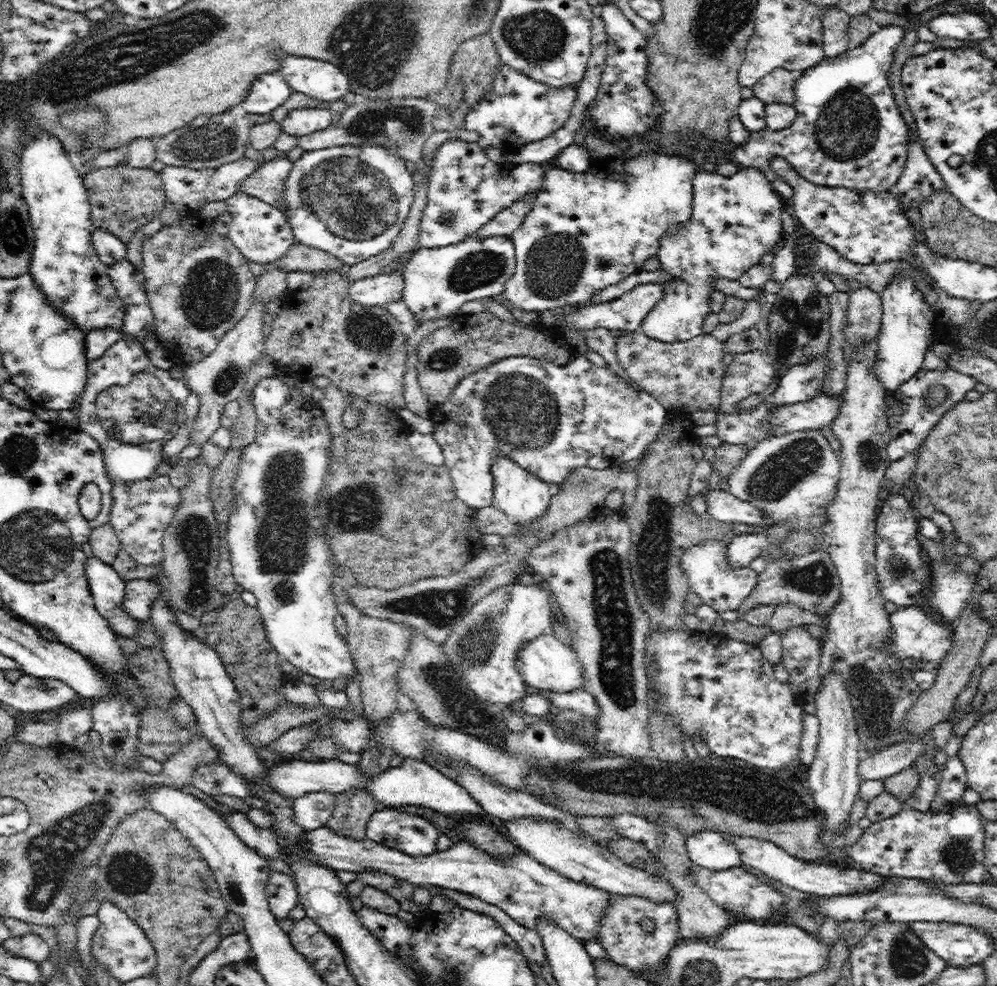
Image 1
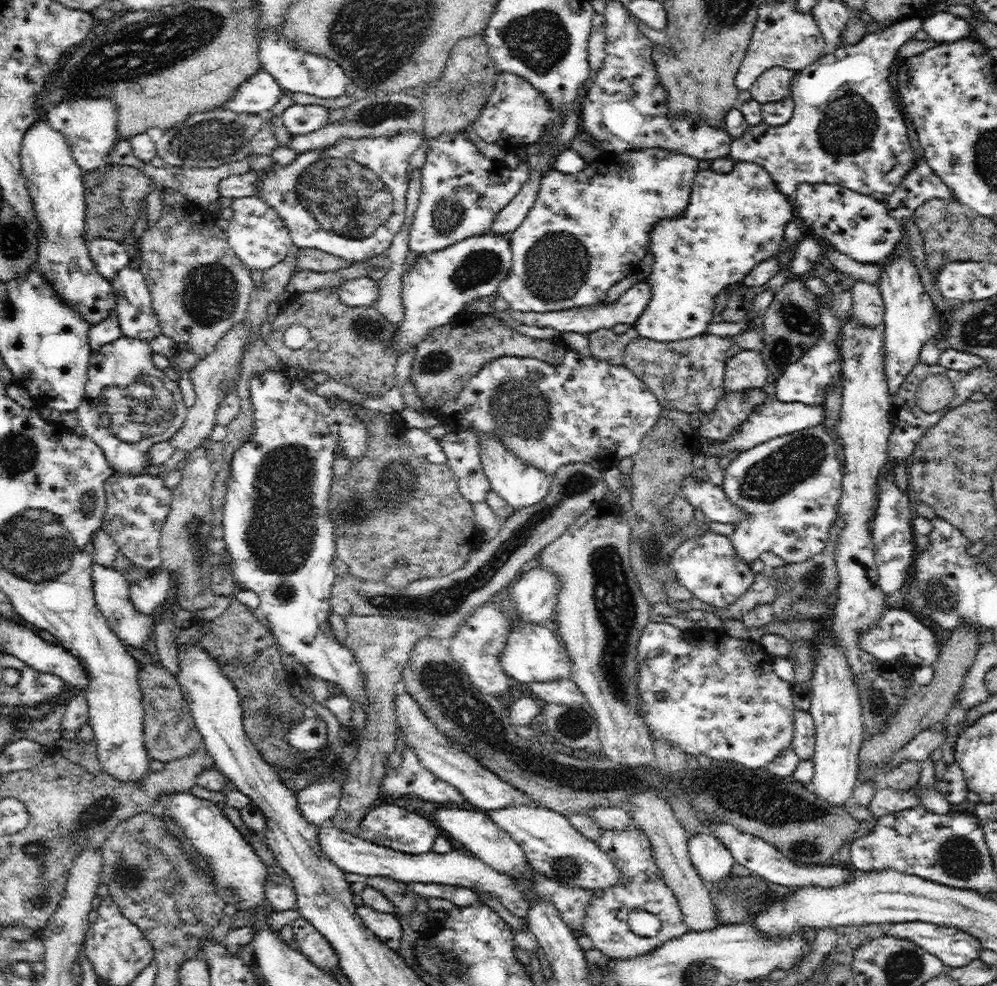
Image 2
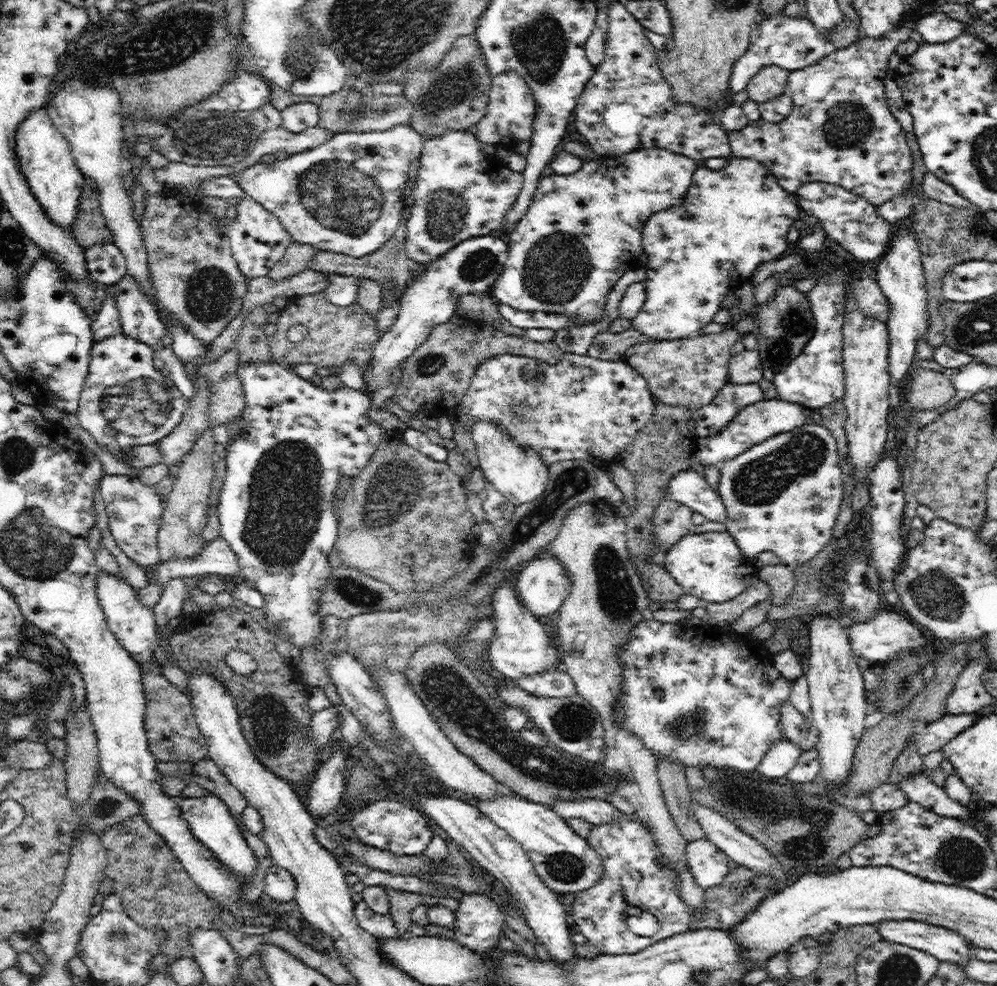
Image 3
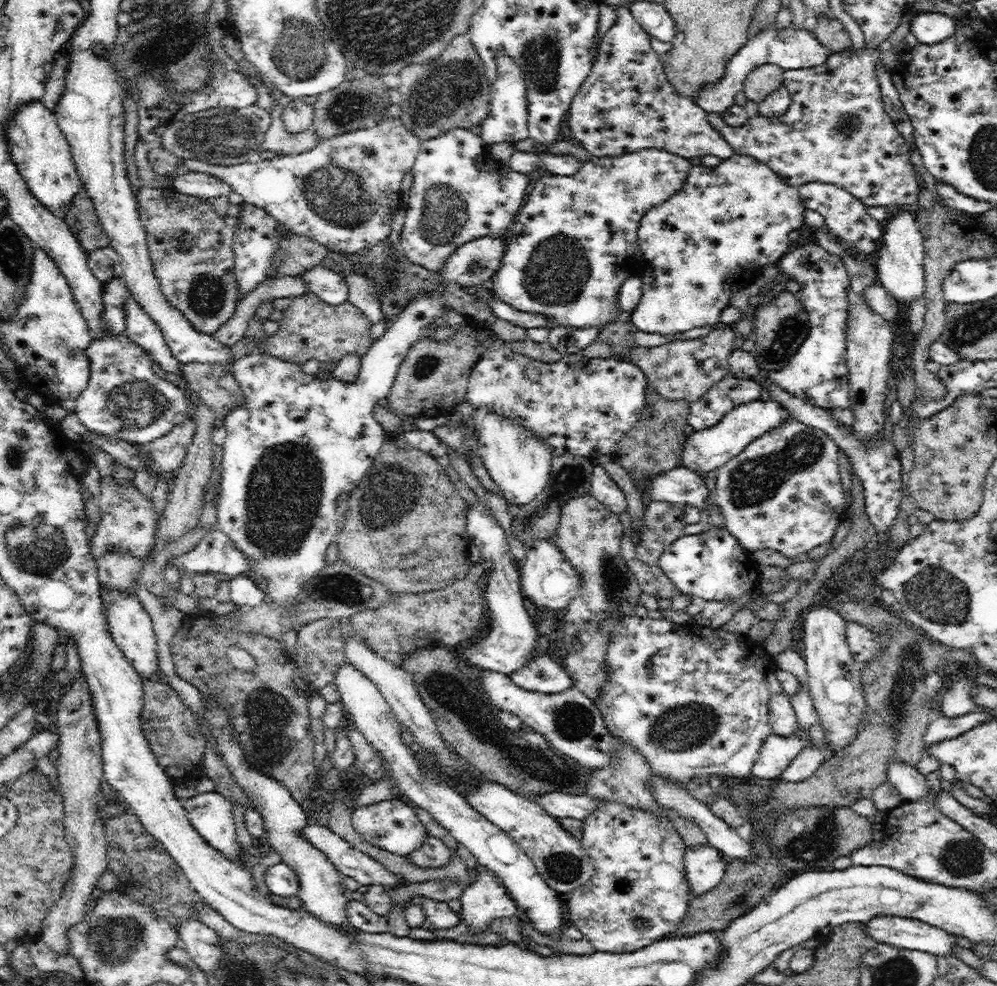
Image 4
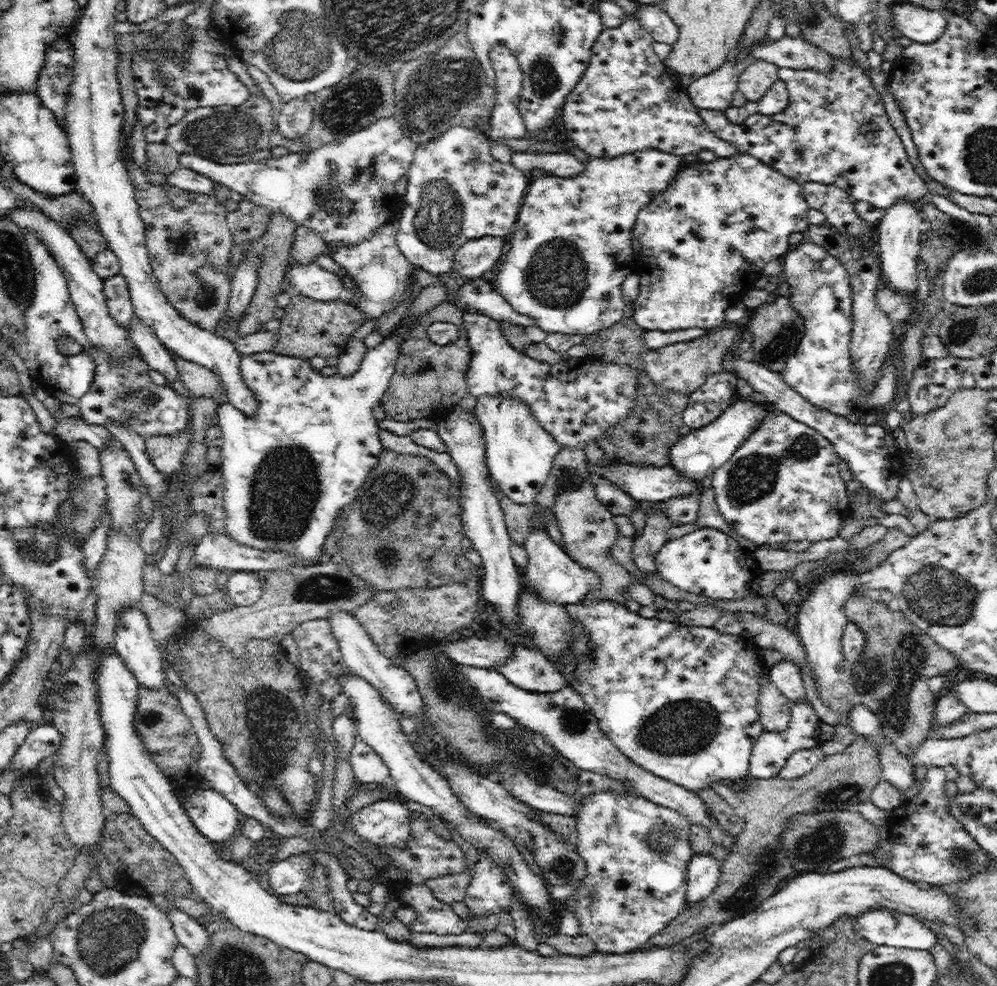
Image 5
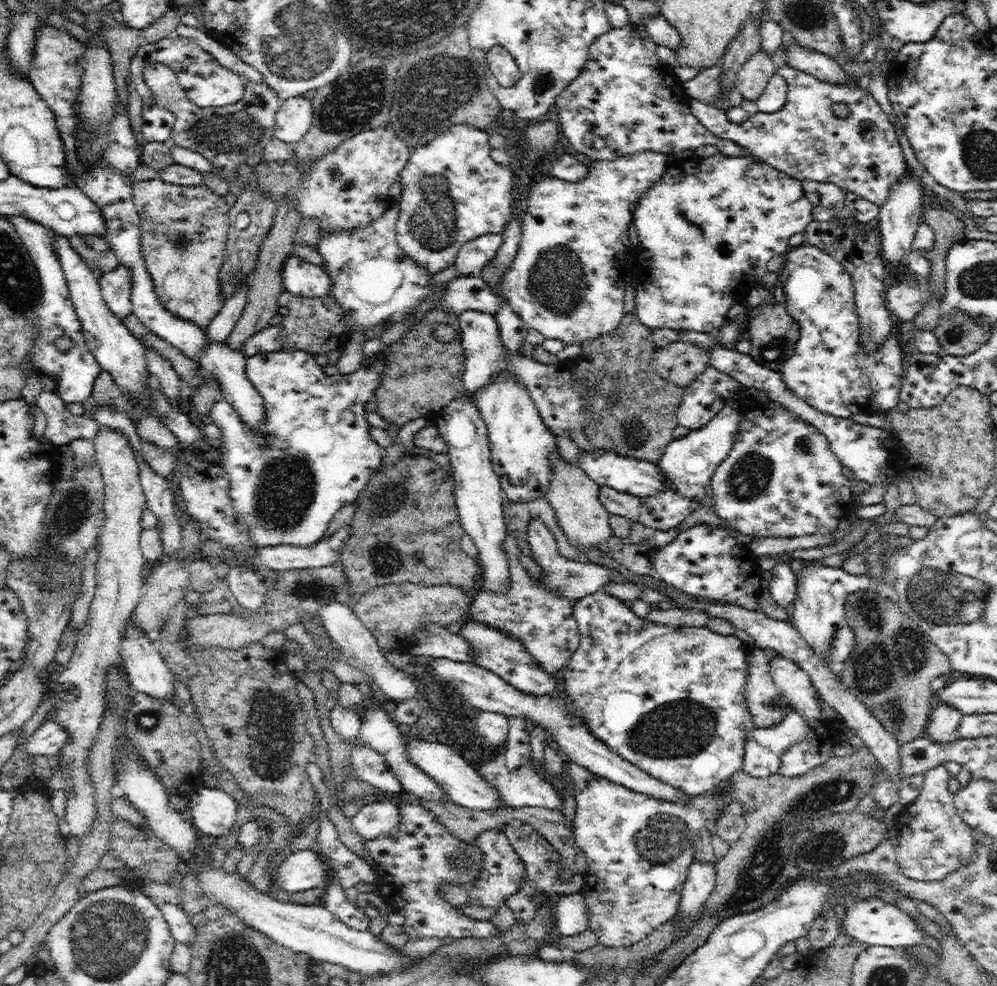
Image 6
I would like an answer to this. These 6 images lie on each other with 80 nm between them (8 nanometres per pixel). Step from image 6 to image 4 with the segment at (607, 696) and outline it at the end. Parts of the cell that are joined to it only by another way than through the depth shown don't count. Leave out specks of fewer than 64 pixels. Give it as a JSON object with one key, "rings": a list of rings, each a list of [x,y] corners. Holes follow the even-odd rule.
{"rings":[[[638,615],[622,616],[622,618],[604,618],[600,620],[598,629],[602,633],[608,633],[610,642],[606,650],[606,665],[608,665],[608,674],[606,682],[600,688],[598,696],[592,700],[596,707],[600,709],[606,728],[616,739],[626,741],[628,745],[638,749],[654,774],[678,780],[682,786],[688,782],[708,782],[710,775],[734,778],[734,776],[748,776],[752,773],[752,766],[758,759],[760,746],[764,740],[773,734],[770,721],[768,721],[768,700],[772,694],[783,692],[782,685],[776,677],[778,670],[777,663],[774,663],[769,652],[765,649],[764,643],[754,641],[748,634],[726,632],[723,628],[712,629],[711,627],[698,625],[698,623],[674,623],[668,619],[642,618]]]}

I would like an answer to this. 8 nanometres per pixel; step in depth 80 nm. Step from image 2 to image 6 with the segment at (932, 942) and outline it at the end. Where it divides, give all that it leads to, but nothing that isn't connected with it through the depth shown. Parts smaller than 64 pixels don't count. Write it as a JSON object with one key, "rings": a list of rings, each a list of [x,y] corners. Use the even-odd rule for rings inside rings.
{"rings":[[[880,898],[870,900],[848,901],[846,903],[845,918],[843,919],[844,931],[848,936],[866,943],[867,945],[880,945],[885,947],[916,946],[923,944],[924,931],[918,927],[915,920],[908,914],[901,912],[895,905],[886,903]]]}

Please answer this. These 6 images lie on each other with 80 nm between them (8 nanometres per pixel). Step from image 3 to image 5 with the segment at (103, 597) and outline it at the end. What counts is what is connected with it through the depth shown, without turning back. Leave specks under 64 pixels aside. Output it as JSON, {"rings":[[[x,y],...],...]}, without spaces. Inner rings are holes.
{"rings":[[[140,606],[126,607],[119,615],[115,626],[114,647],[126,663],[132,675],[138,679],[139,688],[160,690],[166,687],[167,676],[163,668],[162,649],[153,639],[153,632]]]}

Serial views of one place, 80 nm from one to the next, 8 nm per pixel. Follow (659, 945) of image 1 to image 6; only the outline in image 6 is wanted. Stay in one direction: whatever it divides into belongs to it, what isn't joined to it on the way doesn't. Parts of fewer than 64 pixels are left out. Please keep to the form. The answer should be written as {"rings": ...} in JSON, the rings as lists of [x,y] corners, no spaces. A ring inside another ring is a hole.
{"rings":[[[597,775],[585,790],[574,791],[574,796],[578,805],[573,822],[575,845],[582,849],[588,863],[583,874],[585,885],[580,890],[590,908],[588,928],[599,938],[598,943],[610,948],[628,948],[675,918],[688,869],[695,861],[698,836],[708,832],[708,827],[714,829],[727,804],[715,792],[691,797],[686,803],[666,802]]]}

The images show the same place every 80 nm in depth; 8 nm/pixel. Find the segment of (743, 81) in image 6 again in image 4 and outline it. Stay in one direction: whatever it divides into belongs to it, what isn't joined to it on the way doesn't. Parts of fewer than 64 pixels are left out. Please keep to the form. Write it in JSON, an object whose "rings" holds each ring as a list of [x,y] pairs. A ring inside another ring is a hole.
{"rings":[[[760,64],[744,78],[743,92],[748,100],[760,102],[773,94],[783,85],[782,74],[785,70],[775,64]]]}

